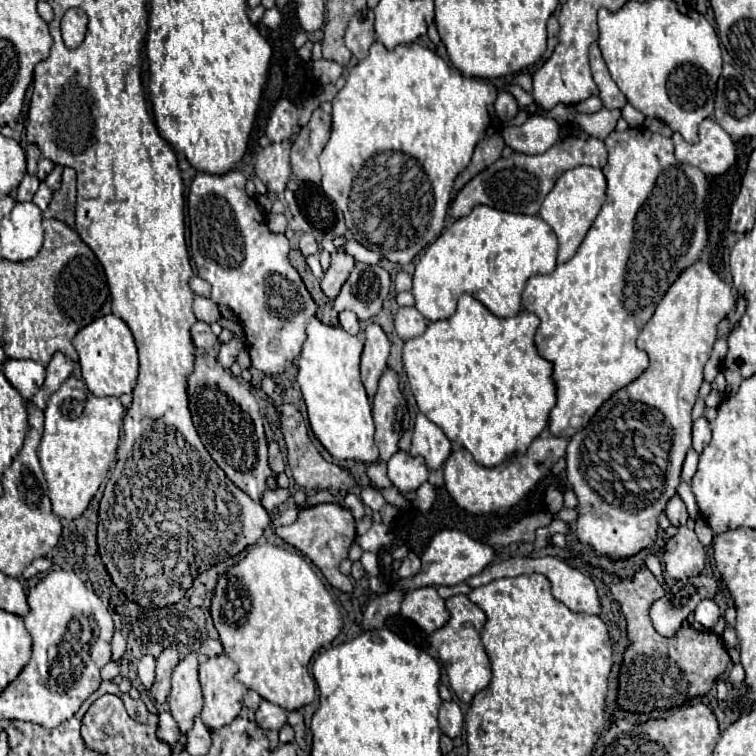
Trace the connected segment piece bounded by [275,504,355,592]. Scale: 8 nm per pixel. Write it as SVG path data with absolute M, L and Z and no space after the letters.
M317 504L311 508L303 508L293 524L279 526L275 534L283 538L287 544L291 544L293 548L301 550L323 572L323 576L329 580L333 588L339 588L341 592L353 592L351 580L343 576L343 582L341 582L341 572L339 572L341 560L347 558L347 552L355 540L355 520L353 520L353 514L345 506Z

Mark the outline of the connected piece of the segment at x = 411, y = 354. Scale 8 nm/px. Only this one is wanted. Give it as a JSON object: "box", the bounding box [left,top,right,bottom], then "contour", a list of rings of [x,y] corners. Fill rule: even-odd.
{"box":[403,294,555,468],"contour":[[[463,294],[459,298],[459,304],[457,304],[457,312],[447,318],[447,320],[437,320],[437,322],[431,322],[427,332],[405,342],[405,348],[403,348],[403,366],[407,370],[407,380],[409,380],[409,386],[411,386],[411,392],[417,400],[417,406],[419,410],[435,424],[439,424],[443,428],[443,432],[447,434],[447,438],[451,442],[457,442],[459,446],[467,448],[475,462],[477,464],[483,464],[485,468],[491,468],[491,466],[497,466],[497,464],[503,464],[505,460],[517,456],[519,452],[525,452],[527,450],[527,444],[531,444],[531,440],[535,440],[549,424],[549,412],[551,408],[555,406],[555,380],[553,380],[553,364],[543,358],[539,352],[537,352],[537,344],[535,344],[535,332],[537,332],[537,326],[539,326],[539,318],[533,314],[533,312],[521,312],[517,316],[511,316],[511,318],[499,318],[495,314],[491,314],[477,298],[469,296],[469,294]]]}

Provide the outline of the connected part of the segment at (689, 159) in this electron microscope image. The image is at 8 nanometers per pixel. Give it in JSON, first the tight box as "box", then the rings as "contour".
{"box":[673,118,735,176],"contour":[[[705,118],[701,122],[697,144],[687,144],[679,132],[673,132],[673,142],[675,158],[679,162],[697,166],[709,176],[727,172],[735,162],[735,144],[713,118]]]}

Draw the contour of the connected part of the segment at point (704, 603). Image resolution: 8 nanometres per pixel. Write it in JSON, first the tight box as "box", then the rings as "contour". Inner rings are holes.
{"box":[695,600,721,628],"contour":[[[701,600],[699,606],[695,608],[695,620],[701,622],[705,628],[713,628],[719,620],[721,612],[719,606],[713,600]]]}

